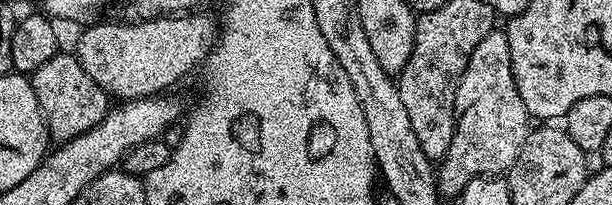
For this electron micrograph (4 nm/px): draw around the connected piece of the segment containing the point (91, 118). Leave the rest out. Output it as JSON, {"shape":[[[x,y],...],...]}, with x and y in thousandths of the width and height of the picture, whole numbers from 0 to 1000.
{"shape":[[[96,249],[52,361],[49,400],[75,585],[75,634],[95,698],[137,659],[137,639],[163,605],[183,527],[181,478],[137,351],[119,254]]]}

